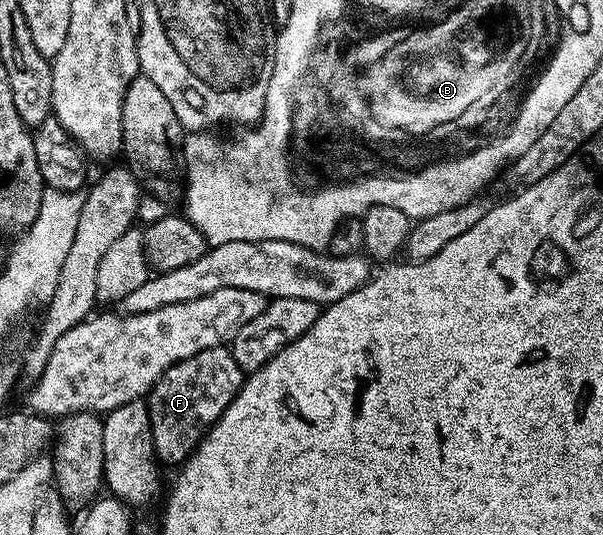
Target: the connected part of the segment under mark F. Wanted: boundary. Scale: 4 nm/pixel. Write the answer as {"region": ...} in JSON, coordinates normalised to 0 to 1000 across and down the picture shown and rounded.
{"region":[[[375,645],[340,650],[294,680],[287,680],[250,723],[242,738],[247,793],[254,800],[254,837],[272,873],[302,873],[330,837],[343,802],[393,740],[406,718],[406,695],[386,673]]]}

